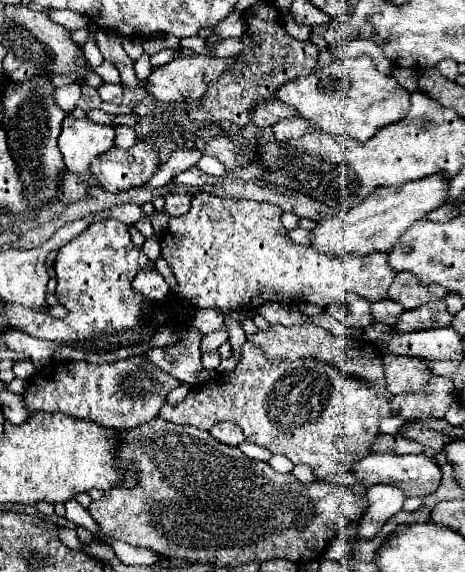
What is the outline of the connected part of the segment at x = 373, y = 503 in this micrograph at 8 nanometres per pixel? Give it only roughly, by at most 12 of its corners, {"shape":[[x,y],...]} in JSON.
{"shape":[[393,485],[367,489],[367,513],[355,539],[371,541],[403,507]]}

